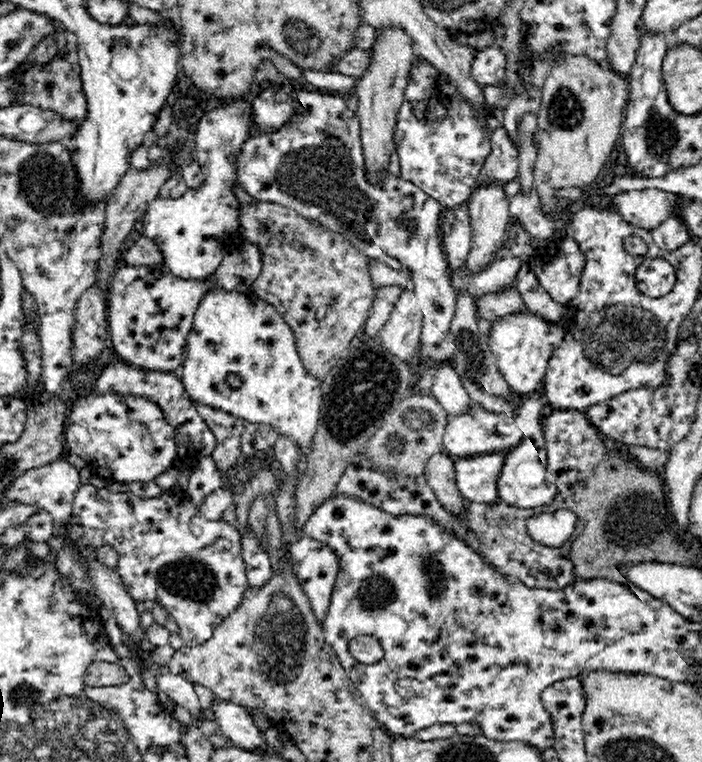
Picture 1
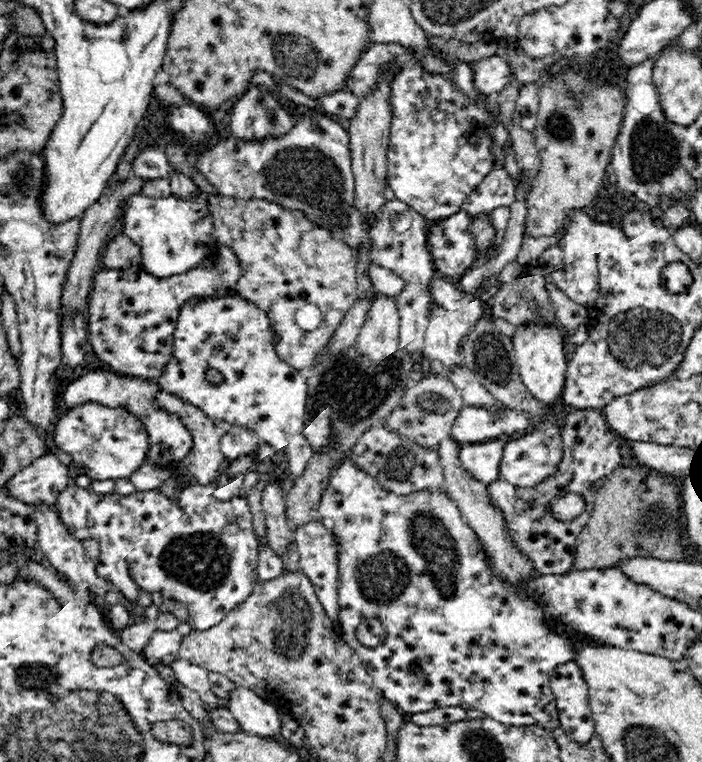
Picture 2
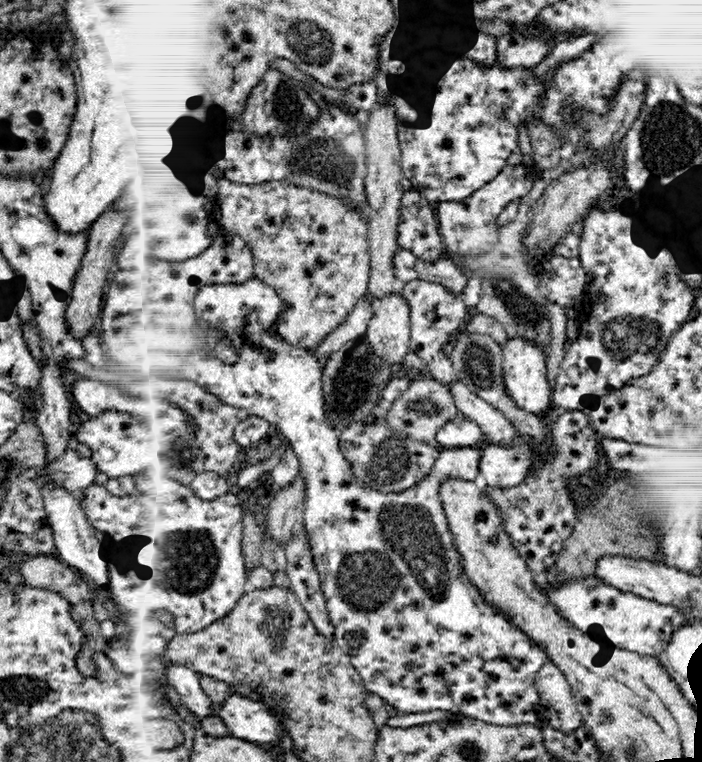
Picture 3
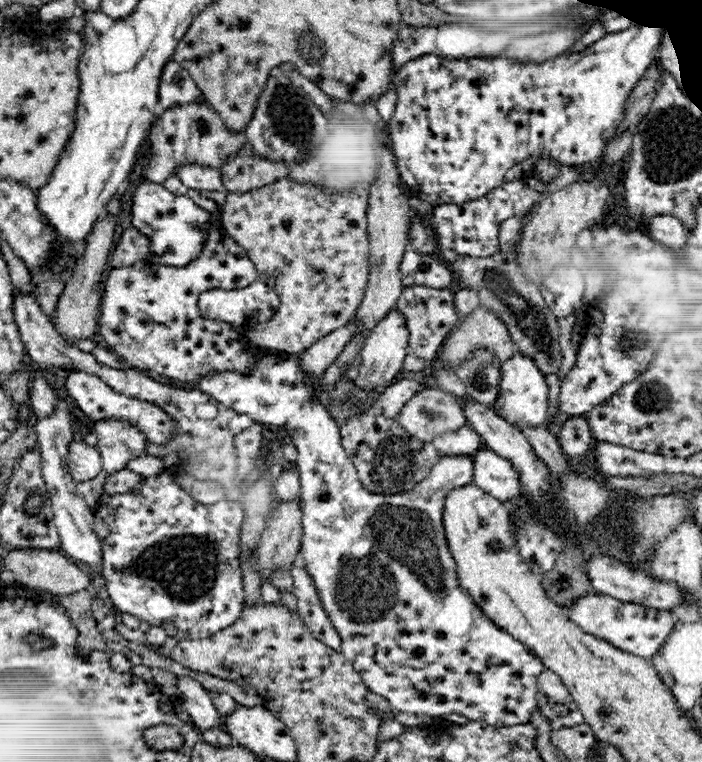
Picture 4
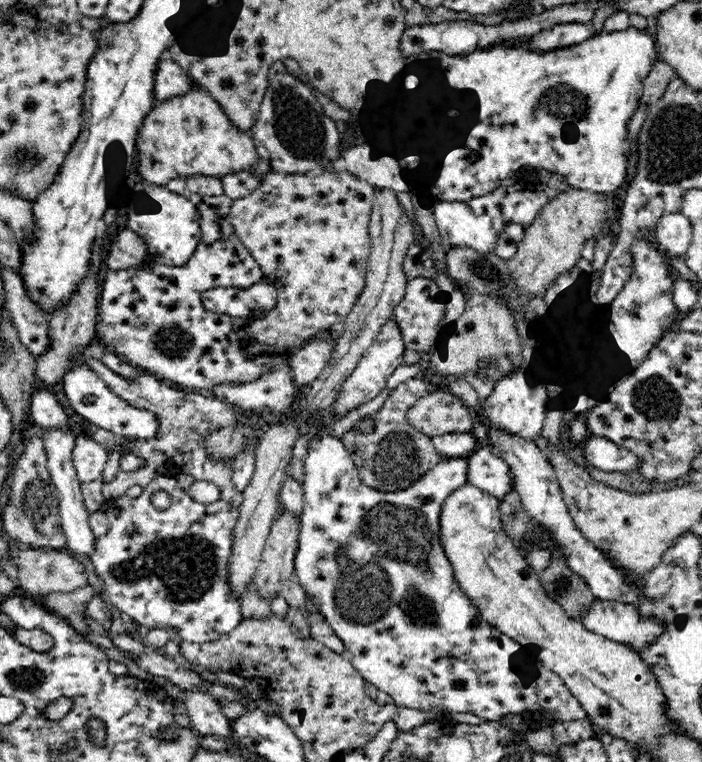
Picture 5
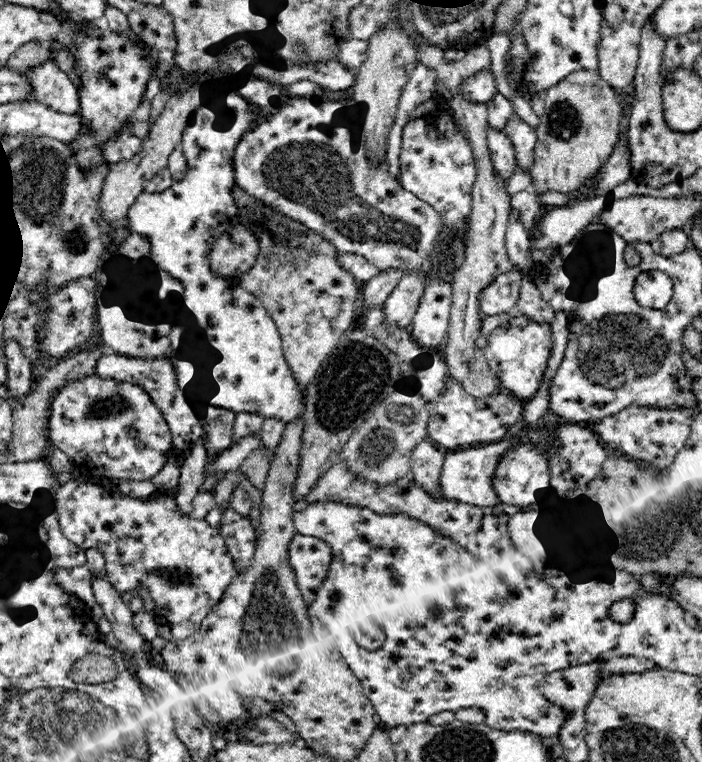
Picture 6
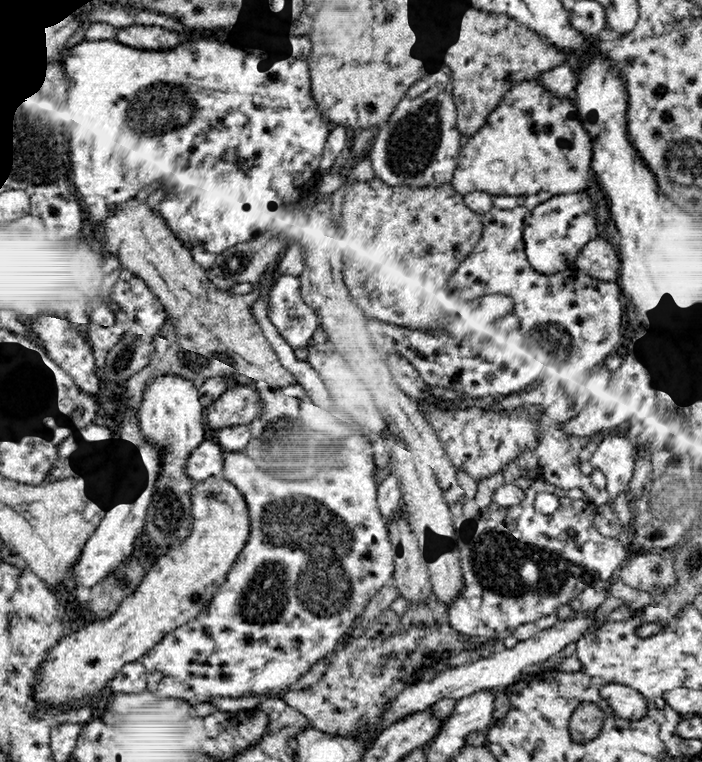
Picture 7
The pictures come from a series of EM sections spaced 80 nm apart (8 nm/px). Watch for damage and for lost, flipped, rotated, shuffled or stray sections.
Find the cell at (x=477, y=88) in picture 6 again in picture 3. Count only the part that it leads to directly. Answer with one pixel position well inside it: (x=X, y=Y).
(x=513, y=53)

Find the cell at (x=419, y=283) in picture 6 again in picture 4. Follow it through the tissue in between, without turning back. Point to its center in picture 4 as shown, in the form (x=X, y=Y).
(x=383, y=355)

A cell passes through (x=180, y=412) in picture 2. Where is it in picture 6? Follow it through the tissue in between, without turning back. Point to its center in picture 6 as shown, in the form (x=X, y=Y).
(x=218, y=423)

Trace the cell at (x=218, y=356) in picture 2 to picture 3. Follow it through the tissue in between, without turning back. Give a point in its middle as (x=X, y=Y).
(x=388, y=567)

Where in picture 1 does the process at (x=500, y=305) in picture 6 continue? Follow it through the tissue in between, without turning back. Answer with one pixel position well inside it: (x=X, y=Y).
(x=501, y=275)

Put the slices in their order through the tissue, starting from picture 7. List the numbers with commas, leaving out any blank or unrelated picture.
7, 5, 4, 3, 2, 1, 6

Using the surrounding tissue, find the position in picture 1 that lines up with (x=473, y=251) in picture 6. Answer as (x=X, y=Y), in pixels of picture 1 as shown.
(x=473, y=240)

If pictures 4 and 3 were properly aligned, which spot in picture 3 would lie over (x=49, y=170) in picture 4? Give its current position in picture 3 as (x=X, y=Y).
(x=50, y=176)

